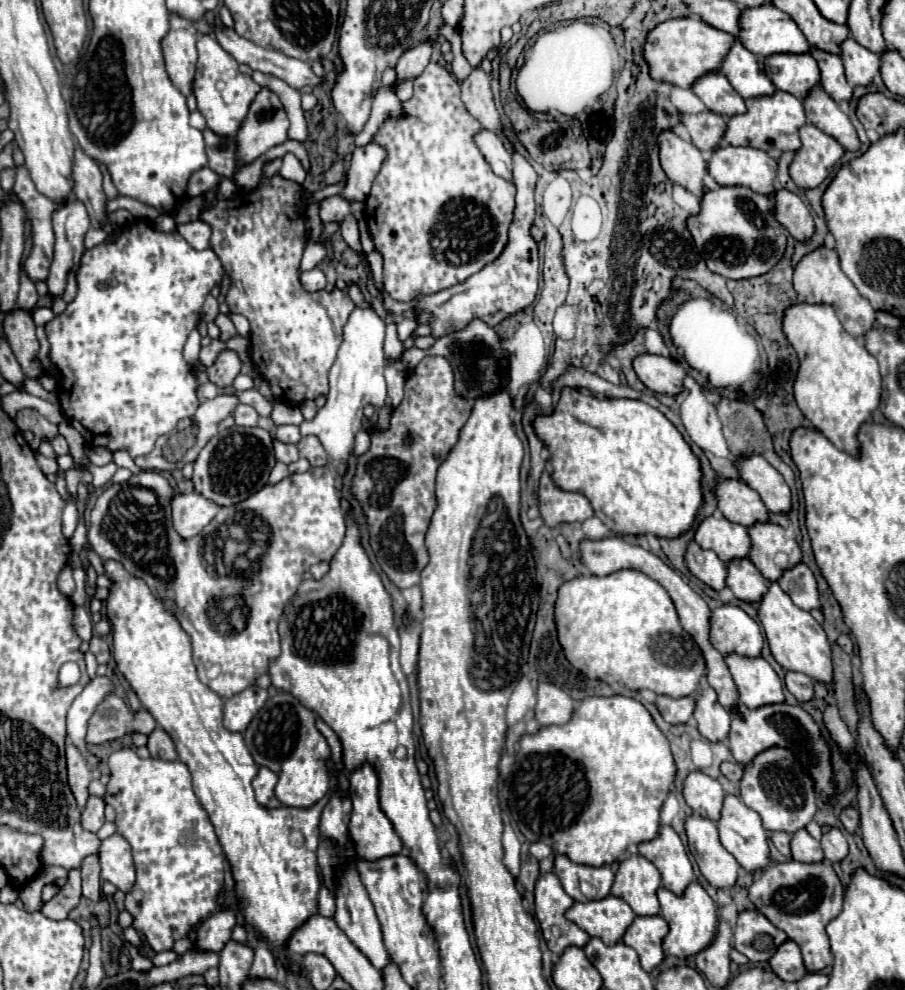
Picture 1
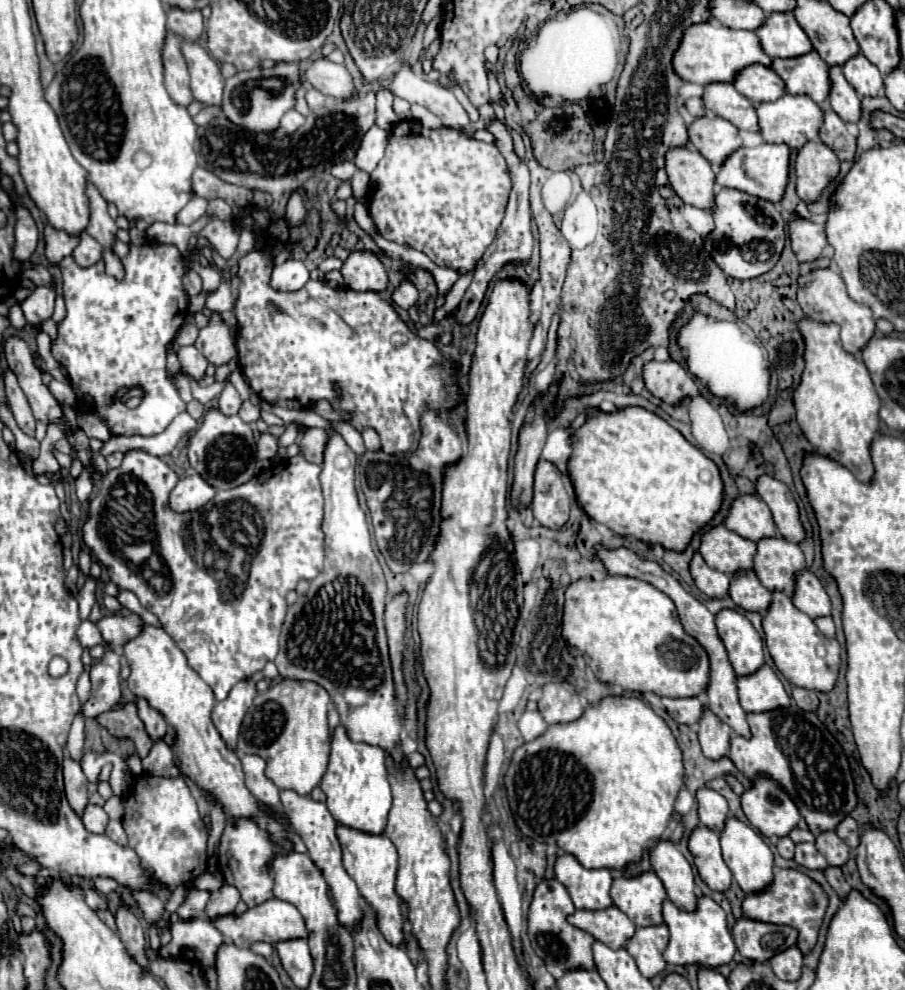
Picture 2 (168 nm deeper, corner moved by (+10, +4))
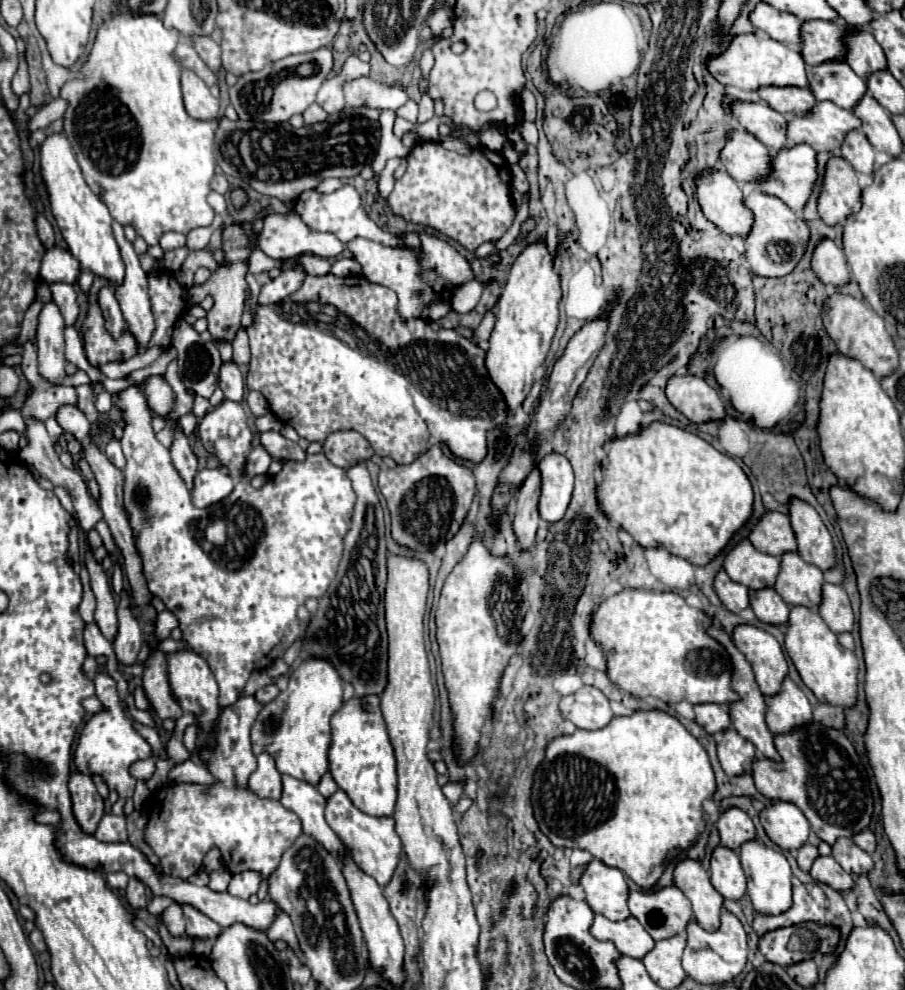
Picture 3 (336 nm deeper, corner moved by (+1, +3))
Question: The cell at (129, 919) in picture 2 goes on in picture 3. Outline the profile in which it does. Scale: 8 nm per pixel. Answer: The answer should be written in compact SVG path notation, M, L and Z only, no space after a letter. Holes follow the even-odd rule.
M135 878L129 880L125 898L127 898L127 904L129 904L133 910L141 910L141 908L147 906L147 900L145 900L145 886L143 886L139 880L135 880Z

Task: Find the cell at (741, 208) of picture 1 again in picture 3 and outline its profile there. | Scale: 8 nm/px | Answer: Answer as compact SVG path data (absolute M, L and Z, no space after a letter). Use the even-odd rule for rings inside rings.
M753 190L743 198L745 206L753 212L755 220L749 230L749 236L743 238L745 244L745 260L749 262L749 270L755 276L779 278L789 274L795 264L801 260L805 252L805 244L809 240L809 228L803 218L799 218L787 204L783 204L775 196L767 196L759 190Z

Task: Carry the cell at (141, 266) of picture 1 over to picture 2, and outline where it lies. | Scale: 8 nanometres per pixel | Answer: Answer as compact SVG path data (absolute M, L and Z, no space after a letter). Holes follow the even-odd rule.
M146 243L140 247L130 245L130 255L124 257L122 263L126 269L126 277L122 281L116 281L114 277L104 273L102 261L98 261L88 269L78 267L72 255L60 261L68 313L64 321L58 323L58 339L52 343L52 355L60 365L68 369L68 377L76 397L82 399L84 393L94 397L96 401L94 411L98 413L100 419L104 419L104 423L112 433L156 435L162 433L178 413L186 411L186 403L180 399L172 377L166 373L166 353L178 329L184 325L184 315L188 313L188 295L182 287L182 277L186 275L188 267L176 245L156 245L156 243ZM132 385L144 389L146 393L138 407L130 409L122 401L114 403L108 401L120 387L132 387Z

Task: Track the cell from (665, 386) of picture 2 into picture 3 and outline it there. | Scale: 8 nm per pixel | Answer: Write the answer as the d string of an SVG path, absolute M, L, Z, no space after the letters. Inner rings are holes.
M675 374L665 386L667 400L683 412L691 422L721 420L725 416L723 402L719 394L699 376Z

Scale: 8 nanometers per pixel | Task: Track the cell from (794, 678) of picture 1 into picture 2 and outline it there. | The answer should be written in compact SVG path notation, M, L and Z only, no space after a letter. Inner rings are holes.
M794 687L792 699L804 711L816 711L818 709L818 693L816 691L808 691L808 689L802 689L802 687Z

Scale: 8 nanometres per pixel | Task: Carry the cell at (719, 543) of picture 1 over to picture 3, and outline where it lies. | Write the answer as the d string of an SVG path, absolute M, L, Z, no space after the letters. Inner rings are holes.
M741 540L723 560L723 570L731 580L759 590L775 584L779 572L779 558L759 552L749 540Z

